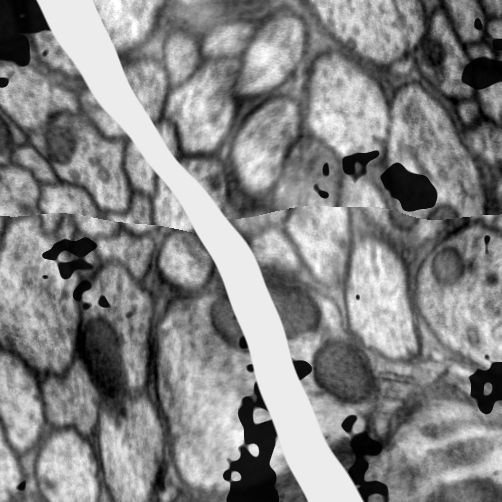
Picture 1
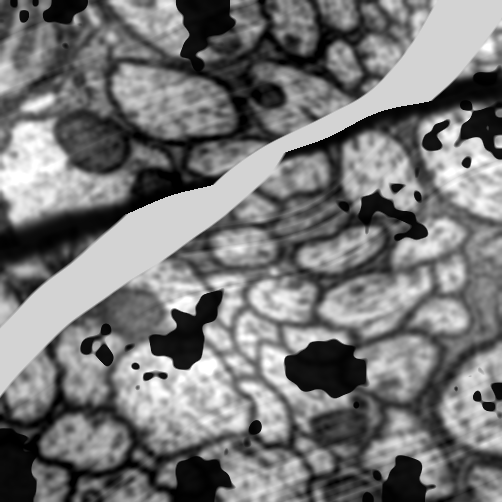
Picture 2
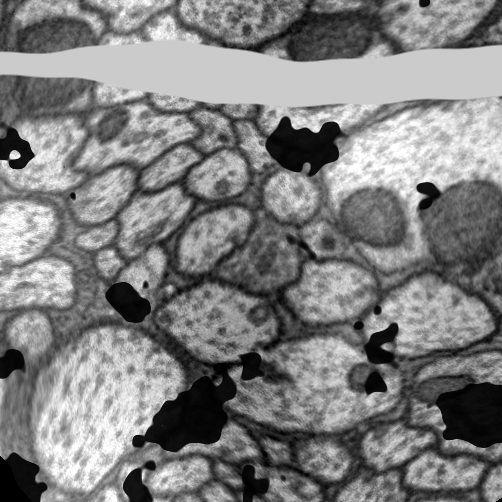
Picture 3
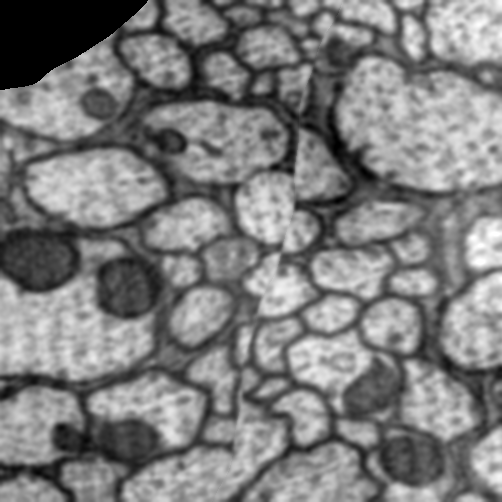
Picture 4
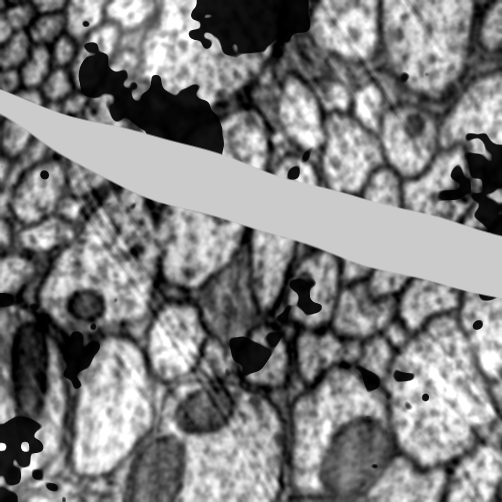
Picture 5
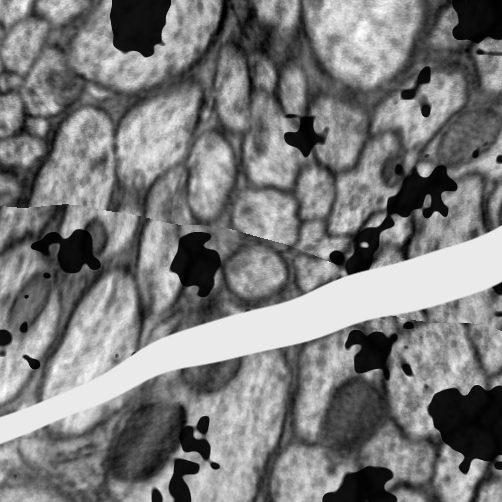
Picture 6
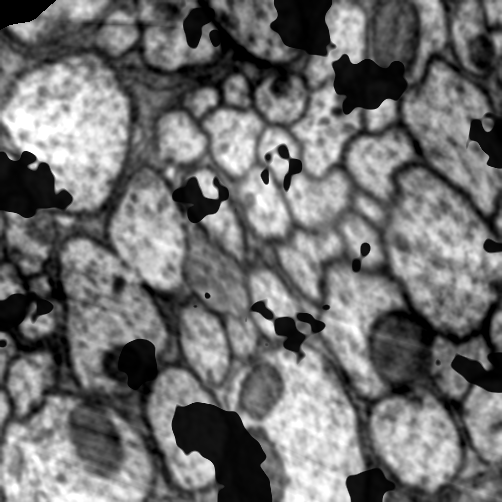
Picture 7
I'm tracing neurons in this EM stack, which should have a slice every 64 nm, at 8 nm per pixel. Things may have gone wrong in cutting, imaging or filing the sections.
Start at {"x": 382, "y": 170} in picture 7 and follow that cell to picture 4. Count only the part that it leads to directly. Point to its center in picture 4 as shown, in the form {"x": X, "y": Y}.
{"x": 310, "y": 417}

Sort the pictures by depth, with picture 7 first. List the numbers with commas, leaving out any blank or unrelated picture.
7, 5, 3, 6, 1, 2, 4

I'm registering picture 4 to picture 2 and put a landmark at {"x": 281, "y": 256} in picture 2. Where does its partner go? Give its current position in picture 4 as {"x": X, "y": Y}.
{"x": 234, "y": 300}

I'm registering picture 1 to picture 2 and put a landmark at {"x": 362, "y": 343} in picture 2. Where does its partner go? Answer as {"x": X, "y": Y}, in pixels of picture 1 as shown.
{"x": 163, "y": 110}

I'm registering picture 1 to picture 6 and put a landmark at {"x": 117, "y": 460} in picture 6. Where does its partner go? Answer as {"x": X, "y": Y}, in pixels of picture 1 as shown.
{"x": 367, "y": 387}

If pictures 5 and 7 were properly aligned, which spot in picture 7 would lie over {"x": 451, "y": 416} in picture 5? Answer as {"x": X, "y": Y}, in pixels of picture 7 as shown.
{"x": 467, "y": 277}

